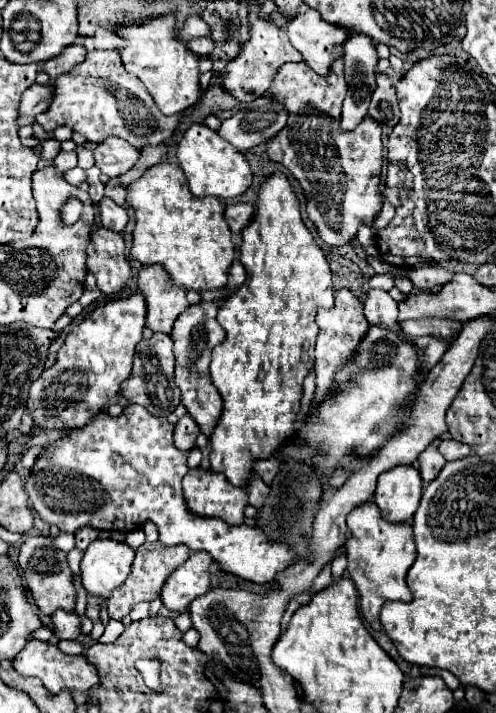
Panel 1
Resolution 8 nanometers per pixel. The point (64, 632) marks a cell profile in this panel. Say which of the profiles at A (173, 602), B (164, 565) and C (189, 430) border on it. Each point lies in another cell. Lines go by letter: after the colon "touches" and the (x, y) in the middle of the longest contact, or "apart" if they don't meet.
A: apart
B: apart
C: apart

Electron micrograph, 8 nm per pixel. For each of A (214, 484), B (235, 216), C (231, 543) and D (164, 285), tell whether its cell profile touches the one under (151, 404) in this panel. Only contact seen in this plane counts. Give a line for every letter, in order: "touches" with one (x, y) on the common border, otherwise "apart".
A: apart
B: apart
C: touches (148, 411)
D: touches (162, 332)

